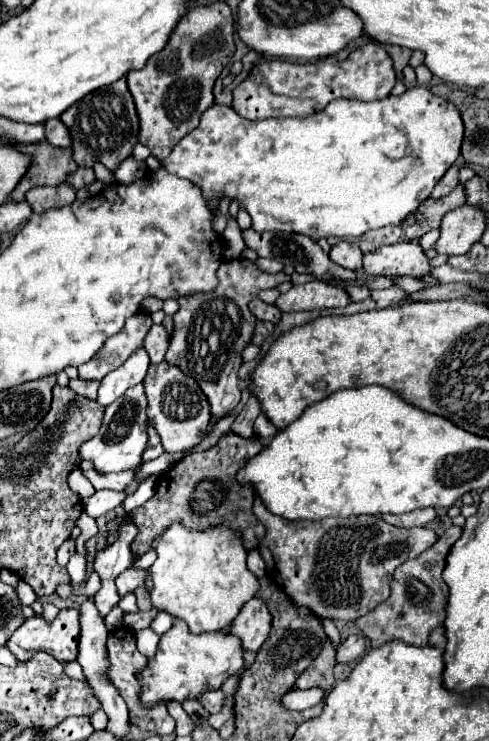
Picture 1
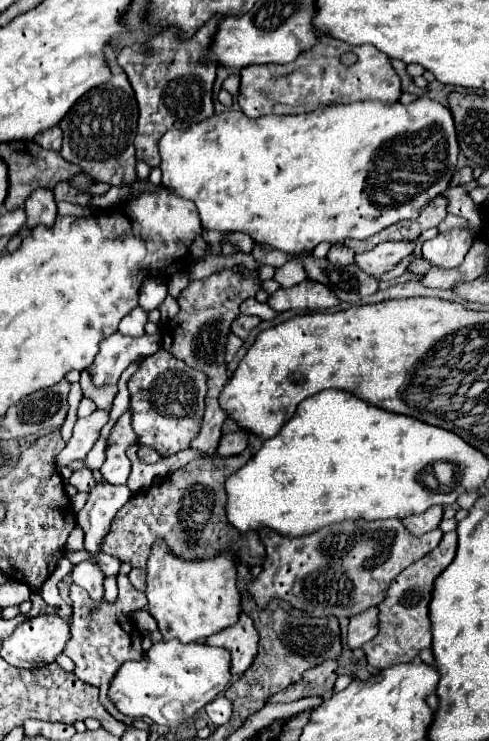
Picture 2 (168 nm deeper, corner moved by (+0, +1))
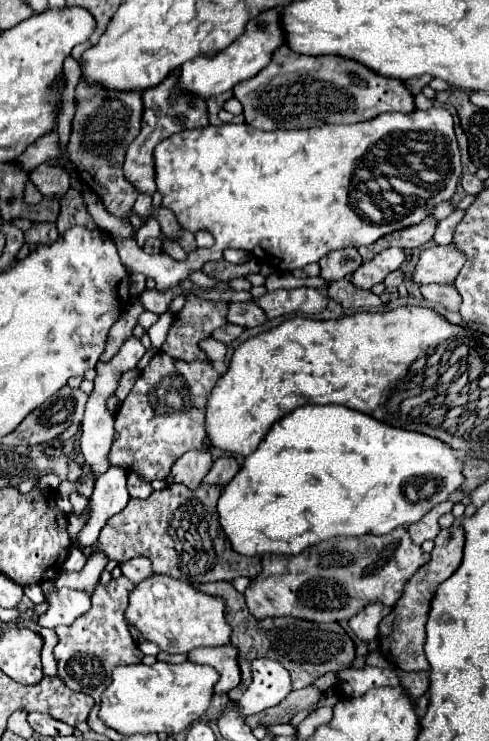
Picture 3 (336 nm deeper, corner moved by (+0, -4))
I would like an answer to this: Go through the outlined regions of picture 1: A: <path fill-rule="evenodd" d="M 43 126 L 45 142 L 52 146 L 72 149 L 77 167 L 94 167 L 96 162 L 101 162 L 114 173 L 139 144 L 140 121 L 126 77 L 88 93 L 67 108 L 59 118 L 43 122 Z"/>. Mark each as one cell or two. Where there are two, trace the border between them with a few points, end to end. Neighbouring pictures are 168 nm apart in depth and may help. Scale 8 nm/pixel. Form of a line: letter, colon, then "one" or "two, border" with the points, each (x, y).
A: two, border (59, 118), (68, 132), (69, 147)

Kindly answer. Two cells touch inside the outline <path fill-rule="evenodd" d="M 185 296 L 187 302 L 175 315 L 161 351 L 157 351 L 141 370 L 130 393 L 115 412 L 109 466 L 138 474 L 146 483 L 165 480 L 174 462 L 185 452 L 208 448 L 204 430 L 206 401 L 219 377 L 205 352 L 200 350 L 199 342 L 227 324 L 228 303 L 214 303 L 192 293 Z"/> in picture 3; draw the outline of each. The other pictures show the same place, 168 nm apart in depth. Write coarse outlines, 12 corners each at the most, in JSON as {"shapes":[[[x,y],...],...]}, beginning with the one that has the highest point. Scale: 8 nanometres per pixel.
{"shapes":[[[189,293],[162,352],[209,362],[199,342],[227,324],[228,303]],[[157,351],[115,412],[109,466],[165,480],[207,449],[212,363]]]}

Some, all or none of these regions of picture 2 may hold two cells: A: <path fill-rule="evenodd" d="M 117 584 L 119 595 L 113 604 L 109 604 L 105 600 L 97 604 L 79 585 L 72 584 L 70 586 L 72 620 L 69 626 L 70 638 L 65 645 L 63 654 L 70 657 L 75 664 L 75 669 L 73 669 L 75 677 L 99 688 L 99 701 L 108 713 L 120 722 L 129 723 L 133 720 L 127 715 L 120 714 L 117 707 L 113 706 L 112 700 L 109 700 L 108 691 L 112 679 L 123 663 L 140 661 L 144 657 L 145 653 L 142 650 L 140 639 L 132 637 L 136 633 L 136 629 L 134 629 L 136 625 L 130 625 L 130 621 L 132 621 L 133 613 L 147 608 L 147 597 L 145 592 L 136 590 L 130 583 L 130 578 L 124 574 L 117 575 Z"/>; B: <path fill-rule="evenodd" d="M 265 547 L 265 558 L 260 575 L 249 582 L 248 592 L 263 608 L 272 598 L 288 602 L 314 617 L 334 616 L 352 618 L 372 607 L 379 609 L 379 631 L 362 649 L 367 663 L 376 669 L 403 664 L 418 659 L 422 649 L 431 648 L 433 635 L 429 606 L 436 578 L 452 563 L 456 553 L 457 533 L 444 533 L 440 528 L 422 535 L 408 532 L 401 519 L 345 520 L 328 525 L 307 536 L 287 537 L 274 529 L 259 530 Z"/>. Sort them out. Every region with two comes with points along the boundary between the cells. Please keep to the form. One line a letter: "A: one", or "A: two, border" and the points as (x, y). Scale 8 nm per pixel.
A: one
B: two, border (443, 534), (438, 544), (432, 550), (414, 560), (390, 582), (384, 598), (377, 606)

